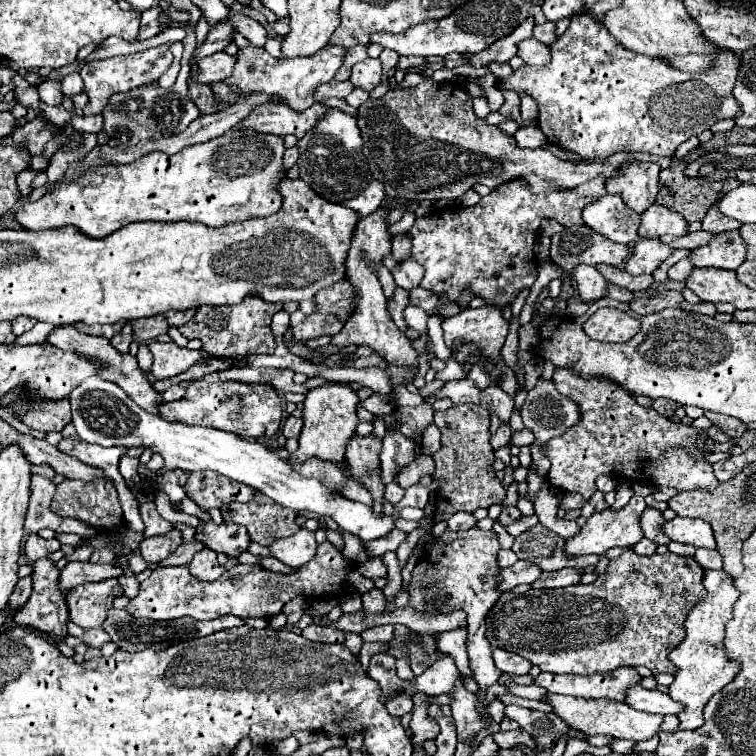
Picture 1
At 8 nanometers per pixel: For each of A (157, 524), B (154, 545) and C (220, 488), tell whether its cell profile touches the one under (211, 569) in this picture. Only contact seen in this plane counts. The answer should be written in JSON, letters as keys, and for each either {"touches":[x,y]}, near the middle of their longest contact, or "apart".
{"A":"apart","B":"apart","C":"apart"}

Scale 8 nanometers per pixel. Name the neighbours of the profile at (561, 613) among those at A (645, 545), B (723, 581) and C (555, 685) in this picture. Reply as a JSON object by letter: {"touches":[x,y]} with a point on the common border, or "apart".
{"A":{"touches":[641,555]},"B":{"touches":[685,626]},"C":{"touches":[587,674]}}

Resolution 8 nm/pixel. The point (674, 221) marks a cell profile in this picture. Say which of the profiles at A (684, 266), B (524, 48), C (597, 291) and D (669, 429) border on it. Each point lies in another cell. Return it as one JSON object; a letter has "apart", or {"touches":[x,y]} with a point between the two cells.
{"A":"apart","B":"apart","C":"apart","D":"apart"}

